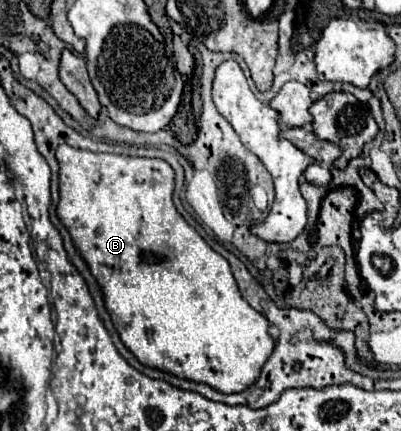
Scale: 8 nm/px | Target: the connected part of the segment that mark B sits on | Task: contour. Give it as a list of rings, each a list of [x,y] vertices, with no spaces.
[[[69,144],[59,146],[57,150],[57,160],[59,160],[59,206],[57,206],[57,216],[61,218],[61,222],[67,226],[75,246],[79,248],[81,256],[85,258],[85,262],[89,264],[93,276],[97,278],[97,282],[101,284],[101,290],[105,294],[105,306],[111,314],[111,320],[115,324],[115,330],[119,332],[123,344],[135,354],[135,358],[143,364],[143,366],[151,366],[163,372],[171,372],[177,378],[183,380],[193,380],[193,382],[203,382],[211,388],[215,388],[217,392],[223,394],[235,394],[235,392],[243,392],[245,388],[249,388],[251,384],[255,384],[259,380],[261,368],[263,364],[269,360],[269,356],[275,350],[275,338],[269,334],[269,320],[257,312],[255,308],[251,308],[247,304],[247,300],[241,296],[237,282],[233,278],[231,266],[229,262],[217,254],[199,234],[193,226],[189,226],[185,222],[185,218],[177,212],[175,204],[173,204],[173,188],[175,188],[175,172],[173,168],[159,158],[137,158],[137,156],[119,156],[119,154],[97,154],[97,152],[89,152],[89,150],[81,150],[81,148],[73,148]]]

